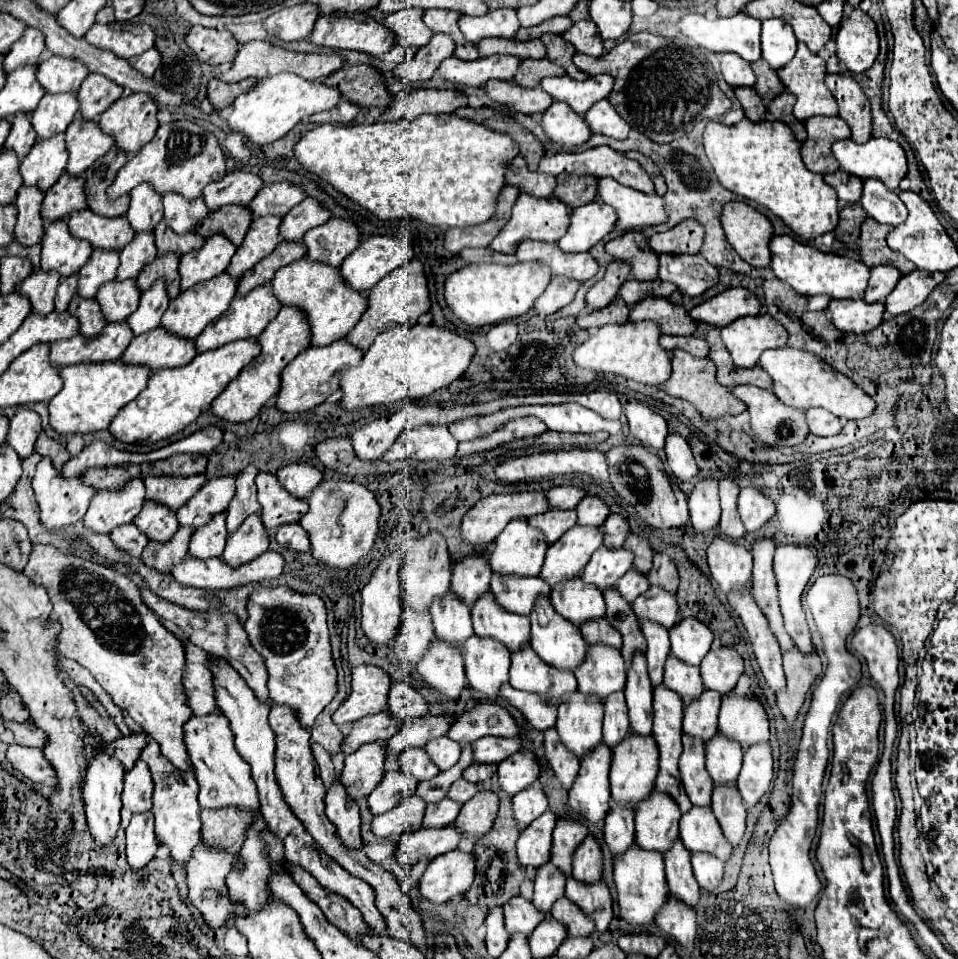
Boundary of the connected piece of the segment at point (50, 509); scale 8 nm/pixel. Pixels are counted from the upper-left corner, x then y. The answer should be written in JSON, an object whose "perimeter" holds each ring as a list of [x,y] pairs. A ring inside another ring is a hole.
{"perimeter":[[[43,457],[37,463],[37,471],[33,475],[33,489],[35,489],[35,497],[39,501],[39,507],[41,507],[41,521],[51,531],[59,531],[59,529],[67,527],[69,523],[79,521],[85,515],[85,511],[89,507],[89,499],[95,493],[95,489],[91,485],[85,485],[81,481],[81,477],[65,477],[63,473],[59,473],[55,469],[53,461],[49,461],[47,457]]]}

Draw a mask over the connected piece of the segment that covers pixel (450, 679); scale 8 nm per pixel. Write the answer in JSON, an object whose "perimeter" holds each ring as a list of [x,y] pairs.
{"perimeter":[[[433,639],[425,659],[417,663],[417,669],[423,681],[443,697],[453,699],[467,685],[463,655],[457,655],[457,651],[453,651],[449,643],[441,643],[441,639]]]}

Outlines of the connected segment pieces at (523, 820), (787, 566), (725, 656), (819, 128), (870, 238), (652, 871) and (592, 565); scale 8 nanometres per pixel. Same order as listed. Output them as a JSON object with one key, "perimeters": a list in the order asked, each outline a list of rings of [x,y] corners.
{"perimeters":[[[[539,781],[529,785],[525,791],[519,791],[513,797],[513,813],[519,823],[519,829],[525,829],[533,819],[547,811],[547,797]]],[[[787,543],[787,545],[779,545],[775,551],[773,569],[777,575],[777,583],[779,583],[779,601],[781,601],[781,611],[783,611],[783,619],[785,619],[785,629],[793,637],[793,643],[803,651],[809,651],[809,647],[811,647],[811,633],[807,627],[805,611],[801,607],[801,593],[803,593],[805,585],[809,583],[809,577],[813,575],[817,563],[819,563],[817,553],[811,551],[807,545]]],[[[715,647],[701,661],[701,677],[705,689],[729,693],[743,673],[743,657],[733,647]]],[[[811,117],[805,121],[807,127],[807,141],[801,147],[803,163],[813,173],[835,173],[837,159],[833,159],[831,145],[839,139],[851,137],[849,125],[841,121],[841,117]]],[[[865,219],[863,227],[861,227],[861,237],[859,237],[859,255],[861,261],[869,267],[877,267],[877,265],[895,265],[903,275],[911,273],[915,267],[913,263],[909,263],[905,257],[901,257],[899,253],[891,251],[887,245],[887,235],[889,231],[893,231],[893,227],[889,225],[881,225],[875,219]]],[[[629,847],[621,859],[617,859],[613,869],[613,879],[617,887],[617,899],[619,899],[619,911],[625,921],[629,921],[633,927],[643,931],[649,923],[655,921],[657,911],[665,905],[667,899],[667,881],[665,881],[665,867],[663,867],[663,855],[657,855],[657,851],[641,851],[641,847]]],[[[599,547],[593,553],[591,561],[587,563],[581,579],[585,579],[585,583],[593,583],[601,591],[605,591],[607,587],[613,587],[617,583],[617,579],[621,579],[631,567],[633,567],[633,553],[629,549]]]]}

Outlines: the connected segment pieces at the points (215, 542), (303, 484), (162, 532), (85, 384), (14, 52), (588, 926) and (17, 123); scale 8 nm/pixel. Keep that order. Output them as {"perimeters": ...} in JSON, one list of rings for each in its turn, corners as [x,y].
{"perimeters":[[[[217,513],[205,527],[195,529],[189,543],[189,555],[197,559],[221,557],[221,551],[225,549],[225,541],[227,541],[225,513]]],[[[289,463],[285,467],[281,467],[277,473],[279,483],[295,497],[299,499],[309,499],[311,491],[319,485],[319,481],[323,479],[321,471],[309,463]]],[[[145,501],[141,513],[133,519],[133,523],[149,537],[155,541],[169,541],[173,533],[177,531],[179,523],[175,517],[175,511],[169,511],[169,507],[153,501]]],[[[121,359],[111,363],[77,363],[73,367],[65,367],[61,371],[65,385],[55,399],[49,401],[51,427],[61,435],[85,435],[107,429],[111,419],[115,419],[117,413],[147,387],[149,375],[149,367],[121,363]]],[[[27,27],[21,35],[21,39],[17,39],[17,43],[13,43],[9,55],[5,55],[5,71],[13,71],[21,65],[35,65],[41,57],[45,49],[45,37],[41,35],[41,31]]],[[[565,897],[557,899],[557,903],[551,907],[551,915],[563,925],[567,925],[569,937],[587,937],[593,933],[593,919],[589,919],[581,911],[581,907],[577,907],[575,903],[569,903],[569,899]]],[[[17,115],[11,119],[11,123],[13,127],[5,141],[5,147],[13,149],[19,155],[19,159],[23,159],[29,153],[29,149],[35,145],[37,133],[33,131],[33,125],[29,123],[29,115]]]]}

